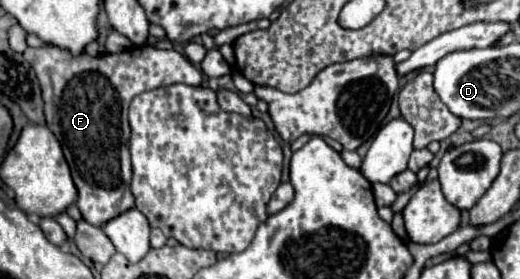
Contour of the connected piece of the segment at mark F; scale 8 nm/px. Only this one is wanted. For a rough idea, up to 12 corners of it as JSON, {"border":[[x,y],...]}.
{"border":[[151,44],[99,58],[27,48],[77,208],[135,204],[129,102],[203,76]]}

